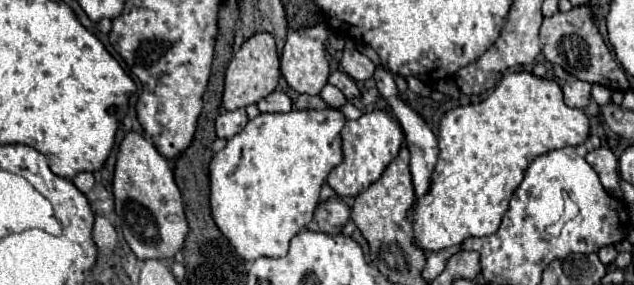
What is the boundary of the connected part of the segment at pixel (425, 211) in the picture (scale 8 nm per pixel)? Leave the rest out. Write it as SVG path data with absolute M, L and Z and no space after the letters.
M530 72L506 74L496 90L480 104L458 106L444 114L438 131L438 164L432 174L430 192L418 198L418 204L410 212L414 222L416 242L424 250L442 250L464 242L472 236L494 234L500 226L508 202L522 182L526 168L534 158L564 146L578 146L588 138L590 120L584 110L564 104L562 90L554 78L540 78Z

